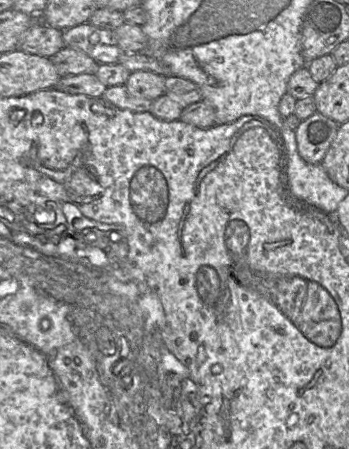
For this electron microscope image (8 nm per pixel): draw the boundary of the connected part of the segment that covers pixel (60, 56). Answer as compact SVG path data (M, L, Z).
M63 47L49 57L61 77L78 74L95 74L99 63L81 50Z

